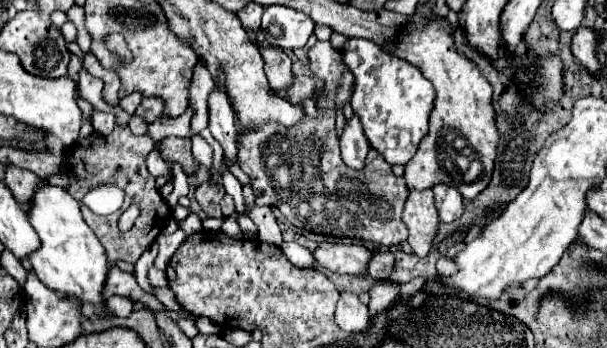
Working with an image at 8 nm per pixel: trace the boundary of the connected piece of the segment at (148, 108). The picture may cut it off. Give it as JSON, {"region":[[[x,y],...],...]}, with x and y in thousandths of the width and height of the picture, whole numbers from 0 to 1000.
{"region":[[[239,282],[226,316],[222,316],[222,333],[232,333],[242,356],[249,356],[252,345],[259,345],[259,333],[265,328],[269,316],[269,293],[262,282]]]}

